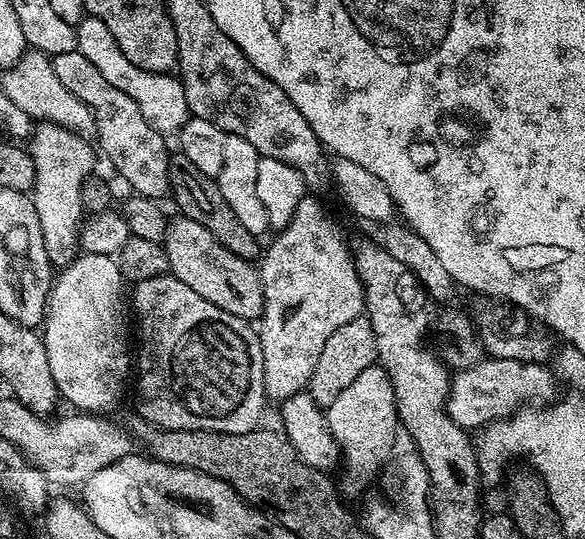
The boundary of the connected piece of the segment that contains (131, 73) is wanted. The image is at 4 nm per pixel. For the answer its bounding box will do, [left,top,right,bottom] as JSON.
[76,16,190,135]

